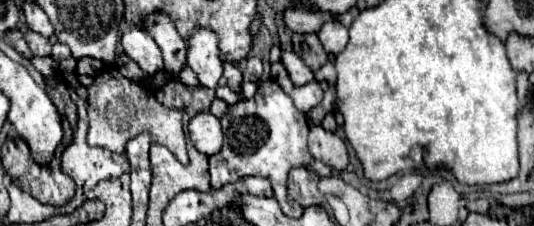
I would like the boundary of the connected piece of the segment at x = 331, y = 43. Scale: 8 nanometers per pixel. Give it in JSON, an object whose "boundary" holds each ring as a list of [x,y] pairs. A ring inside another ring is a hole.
{"boundary":[[[328,20],[318,30],[318,38],[328,54],[340,54],[348,44],[348,30],[342,24]]]}

